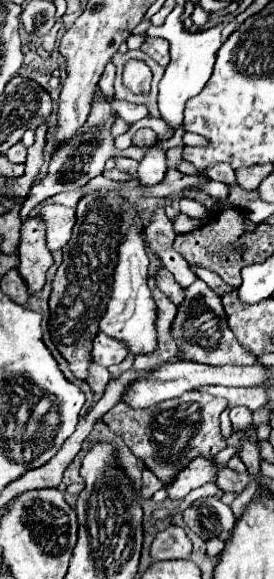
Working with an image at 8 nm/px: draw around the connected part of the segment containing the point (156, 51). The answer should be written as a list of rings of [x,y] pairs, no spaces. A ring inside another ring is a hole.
[[[145,39],[141,51],[149,53],[149,57],[155,59],[161,67],[169,63],[169,43],[165,43],[165,39]]]

